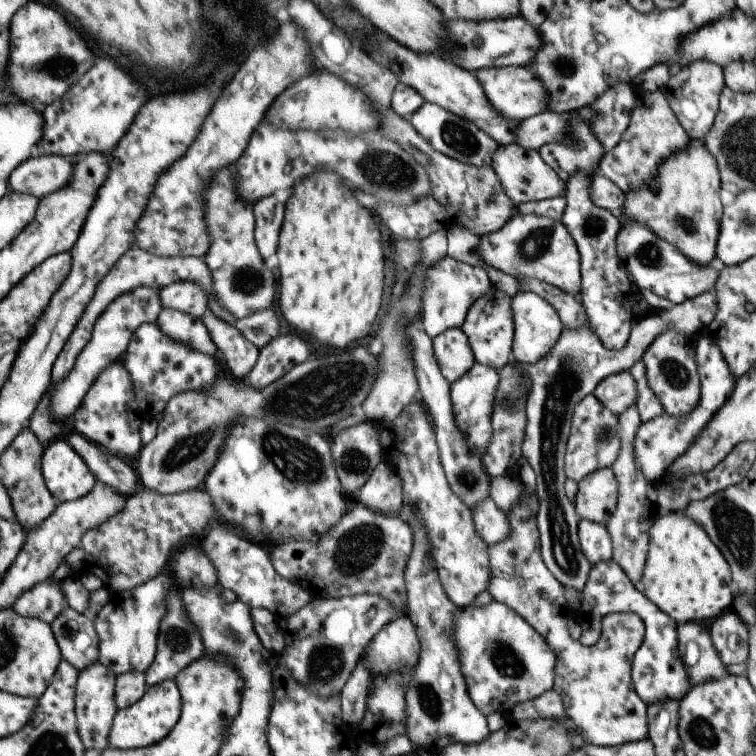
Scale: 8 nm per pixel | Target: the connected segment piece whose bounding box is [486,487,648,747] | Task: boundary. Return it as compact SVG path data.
M531 488L524 489L517 502L504 514L509 522L507 538L487 548L490 577L486 589L493 599L508 606L526 620L527 624L530 624L531 628L538 632L539 636L543 636L543 640L549 644L549 648L555 654L553 692L559 695L566 716L573 720L575 726L579 726L579 732L585 743L609 747L648 738L646 704L637 696L630 678L631 659L645 634L641 617L637 616L637 613L609 613L607 616L602 616L599 640L591 646L583 646L578 640L569 636L563 614L568 607L563 587L545 568L540 554L539 534L535 521L539 502Z

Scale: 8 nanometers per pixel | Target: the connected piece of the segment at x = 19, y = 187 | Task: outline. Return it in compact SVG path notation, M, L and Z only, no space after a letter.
M36 154L23 160L7 176L7 188L16 193L29 194L41 199L67 186L71 180L71 161L58 155Z

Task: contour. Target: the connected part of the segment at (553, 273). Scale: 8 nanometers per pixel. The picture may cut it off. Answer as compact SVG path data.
M515 213L499 230L479 236L476 251L483 264L518 280L539 280L571 295L580 292L579 253L575 241L561 221Z

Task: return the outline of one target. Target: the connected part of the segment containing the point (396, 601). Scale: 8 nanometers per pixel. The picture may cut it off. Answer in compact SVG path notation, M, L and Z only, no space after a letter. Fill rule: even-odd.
M353 500L349 510L341 520L331 526L317 544L311 542L286 542L268 549L271 566L281 578L291 581L309 594L311 599L339 598L358 594L379 595L391 601L399 610L406 608L404 568L412 550L412 530L399 514L373 512L363 504Z

